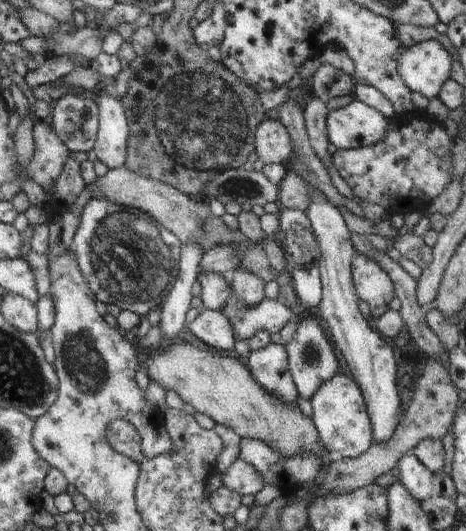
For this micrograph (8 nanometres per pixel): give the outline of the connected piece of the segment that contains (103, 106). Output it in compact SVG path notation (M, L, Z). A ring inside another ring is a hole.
M112 89L100 91L96 100L99 107L99 128L94 144L97 159L109 169L125 165L129 125L123 103Z

